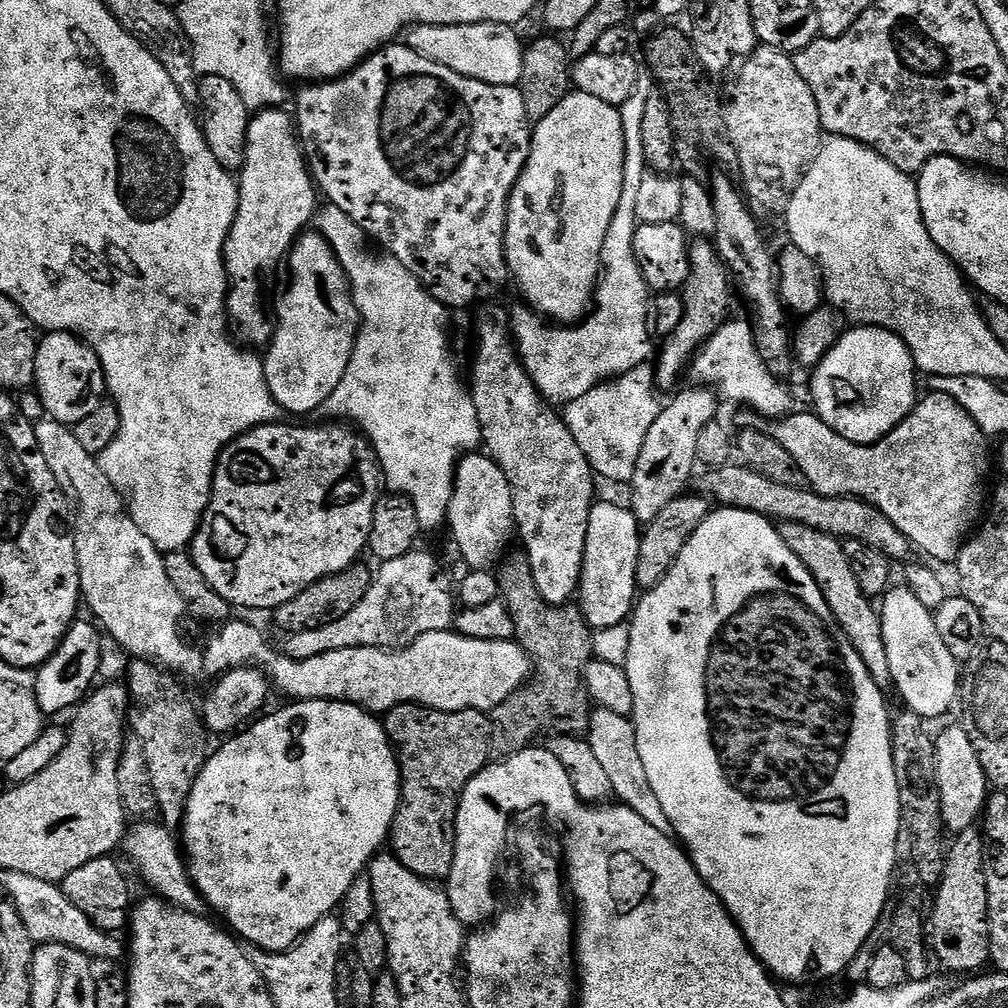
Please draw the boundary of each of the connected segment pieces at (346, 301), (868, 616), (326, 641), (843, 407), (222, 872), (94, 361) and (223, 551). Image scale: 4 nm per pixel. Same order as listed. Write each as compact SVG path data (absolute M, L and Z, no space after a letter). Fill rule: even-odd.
M308 230L301 235L300 239L292 246L290 255L286 260L287 267L292 267L292 285L288 288L288 293L284 296L284 301L278 304L278 319L274 324L274 335L270 341L270 347L267 349L268 356L264 360L264 373L268 379L268 389L272 391L272 398L280 405L285 413L287 412L312 412L315 408L323 409L331 400L334 390L342 382L342 378L348 369L348 363L352 357L356 355L356 337L362 327L360 314L356 306L355 300L352 298L352 285L348 282L347 274L342 270L342 266L338 262L338 258L332 245L328 244L326 238L321 236L315 230Z
M783 522L779 525L780 536L798 554L802 566L810 570L814 582L818 582L818 590L822 590L822 598L830 606L838 626L850 638L854 650L858 650L858 658L866 662L866 670L870 670L870 678L881 690L893 687L890 674L890 658L886 658L886 638L882 638L881 613L869 596L862 592L854 569L846 556L843 543L830 534L822 534L822 530L814 530L811 526L802 526L798 522Z
M413 550L402 558L383 561L375 573L366 598L338 622L318 626L318 630L293 632L282 645L285 656L295 660L318 658L330 650L347 648L407 648L422 634L447 632L453 627L458 611L454 584L448 581L444 568L428 552Z
M856 326L853 329L853 332L845 331L811 373L814 411L842 438L874 444L895 430L916 407L918 369L912 351L901 336L885 328Z
M302 700L289 705L289 708L284 708L273 716L265 715L249 723L239 734L225 739L221 743L225 744L217 752L215 749L204 763L183 809L182 852L186 857L192 884L200 892L205 905L211 910L213 908L221 916L219 919L253 949L278 953L295 947L319 920L333 915L343 905L344 895L350 890L350 886L376 859L383 849L380 847L383 844L385 847L396 812L400 809L400 762L396 759L394 745L388 741L383 723L373 713L353 704L333 700Z
M71 332L47 333L36 350L34 391L42 398L42 406L51 419L69 426L82 422L82 418L94 414L106 400L108 379L104 376L100 355Z
M332 422L336 424L330 425L329 428L307 428L304 424L280 423L260 424L257 428L251 428L249 432L244 433L237 440L233 440L221 452L220 461L216 464L214 511L210 518L205 519L204 523L200 525L200 530L190 545L190 555L198 570L202 572L202 577L206 578L206 582L213 588L214 592L217 592L233 609L269 608L269 610L275 610L281 608L283 604L293 600L297 594L309 588L314 582L351 568L363 557L360 555L368 548L376 505L382 499L380 459L376 457L375 448L372 447L372 443L368 441L368 437L363 432L344 422Z

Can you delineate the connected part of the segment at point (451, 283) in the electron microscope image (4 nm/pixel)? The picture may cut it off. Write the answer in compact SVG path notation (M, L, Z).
M393 42L387 48L373 52L344 76L336 80L312 82L301 88L304 89L296 96L294 123L312 179L328 204L338 206L338 210L344 211L364 231L365 237L372 239L373 236L384 247L381 249L385 253L402 262L406 270L413 272L424 283L431 299L442 302L449 310L468 308L476 303L479 305L495 297L492 296L495 292L502 291L510 284L508 263L504 257L504 227L508 221L508 200L512 197L512 187L518 182L528 161L532 149L533 129L519 87L487 84L474 78L466 78L450 70L450 66L438 66L438 62L422 58L422 54L408 47L407 43Z

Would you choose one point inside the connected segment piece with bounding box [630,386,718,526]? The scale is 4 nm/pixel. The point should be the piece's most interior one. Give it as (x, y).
(668, 456)

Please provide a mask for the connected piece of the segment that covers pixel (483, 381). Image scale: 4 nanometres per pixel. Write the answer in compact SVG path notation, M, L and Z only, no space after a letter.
M496 302L485 303L476 316L476 365L472 368L472 384L470 380L472 401L478 410L480 439L487 455L500 464L513 489L515 527L518 536L520 534L524 539L523 551L530 562L538 594L542 594L548 604L564 606L580 590L587 522L590 521L591 508L598 496L598 480L582 450L577 433L566 426L563 415L545 399L527 372L517 351L509 309L499 308L492 303Z

